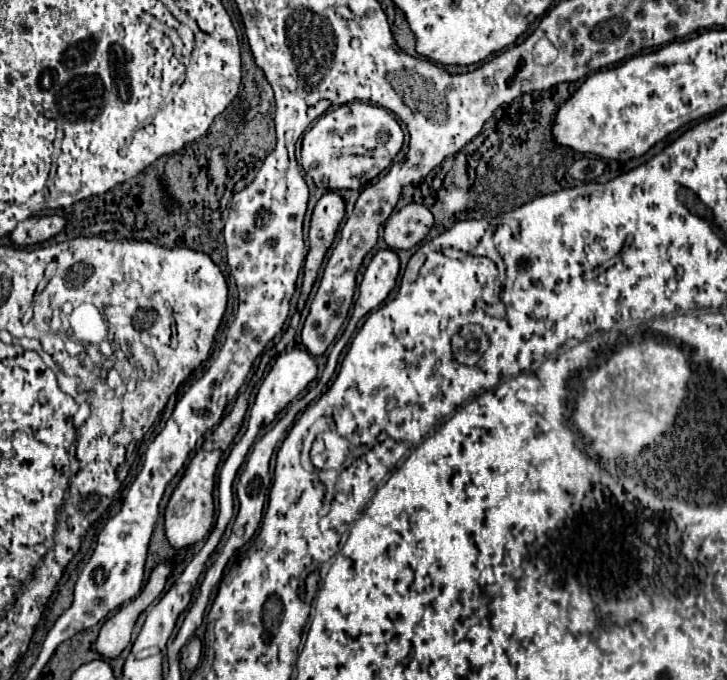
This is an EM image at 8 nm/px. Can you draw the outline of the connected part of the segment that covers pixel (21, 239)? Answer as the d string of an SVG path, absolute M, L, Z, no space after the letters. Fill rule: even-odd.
M31 216L25 222L19 222L11 232L11 240L19 246L33 246L57 236L65 226L63 216Z

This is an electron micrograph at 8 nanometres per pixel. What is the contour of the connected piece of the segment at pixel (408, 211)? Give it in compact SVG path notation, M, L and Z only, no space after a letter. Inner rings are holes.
M407 204L387 218L383 238L393 250L409 250L429 234L431 226L433 214L423 204Z

